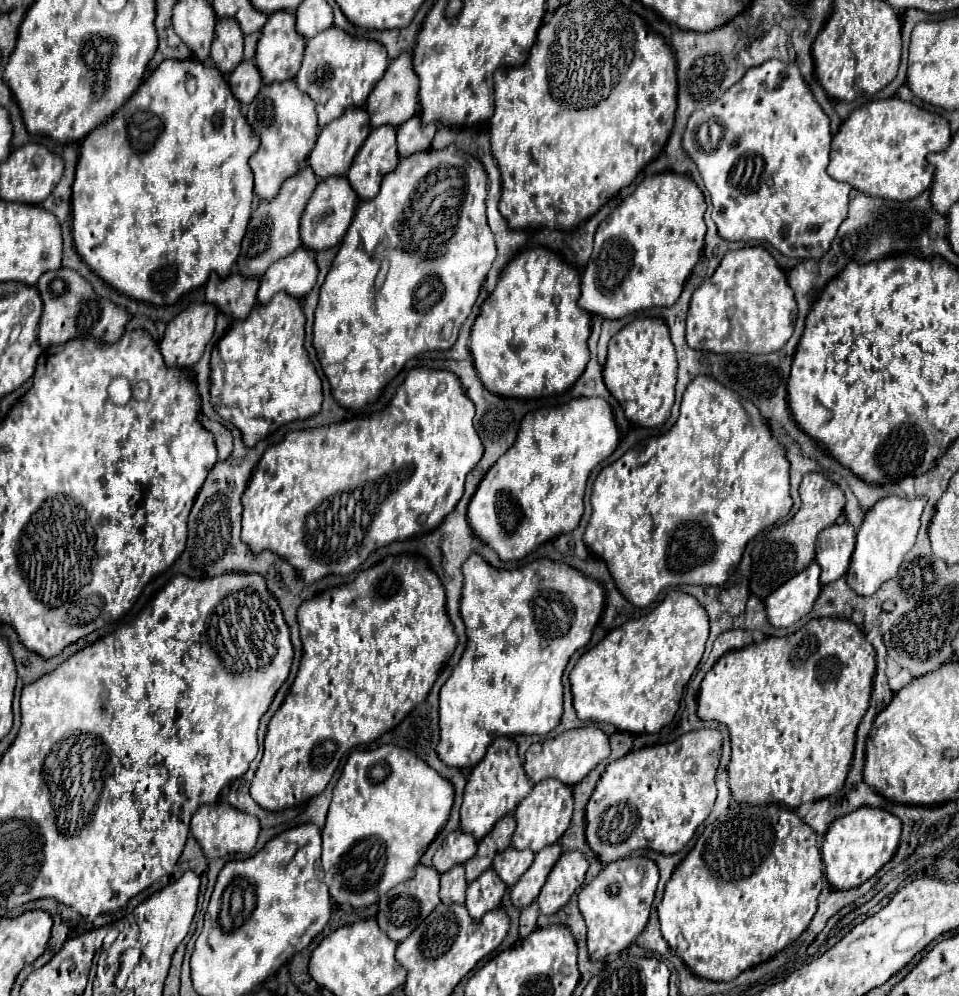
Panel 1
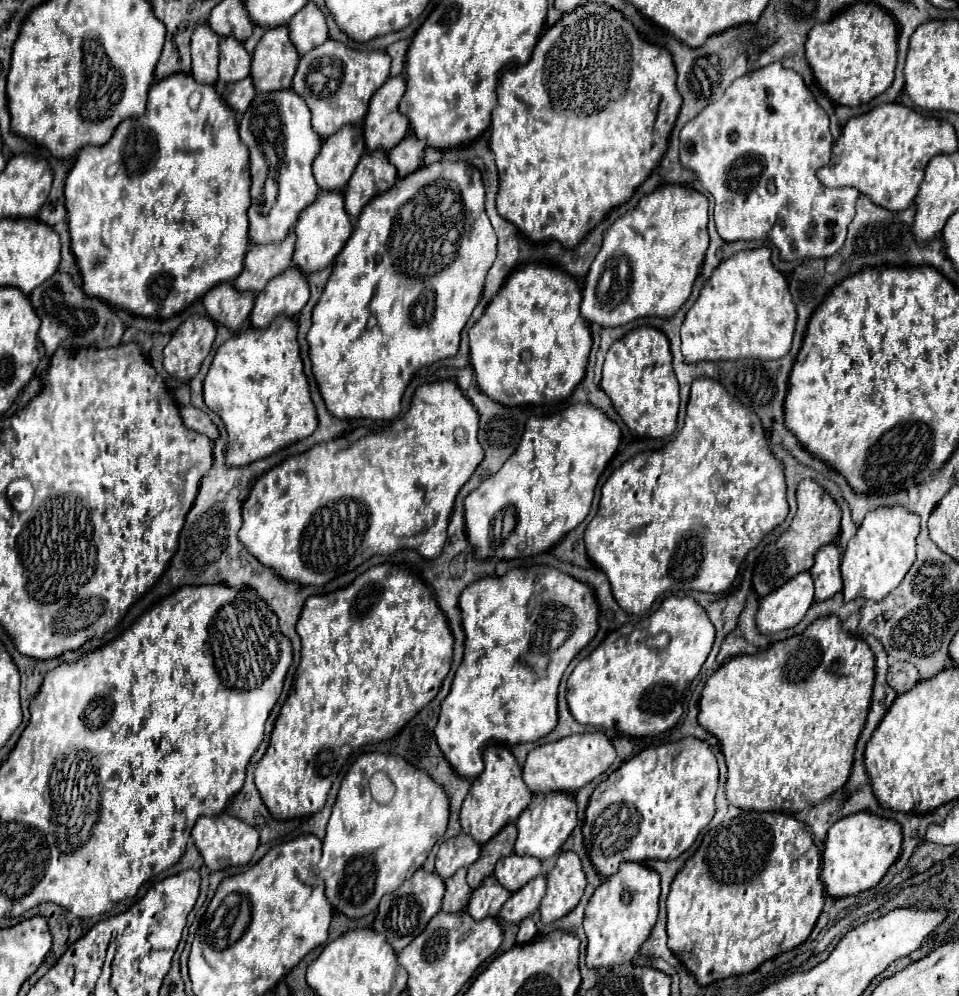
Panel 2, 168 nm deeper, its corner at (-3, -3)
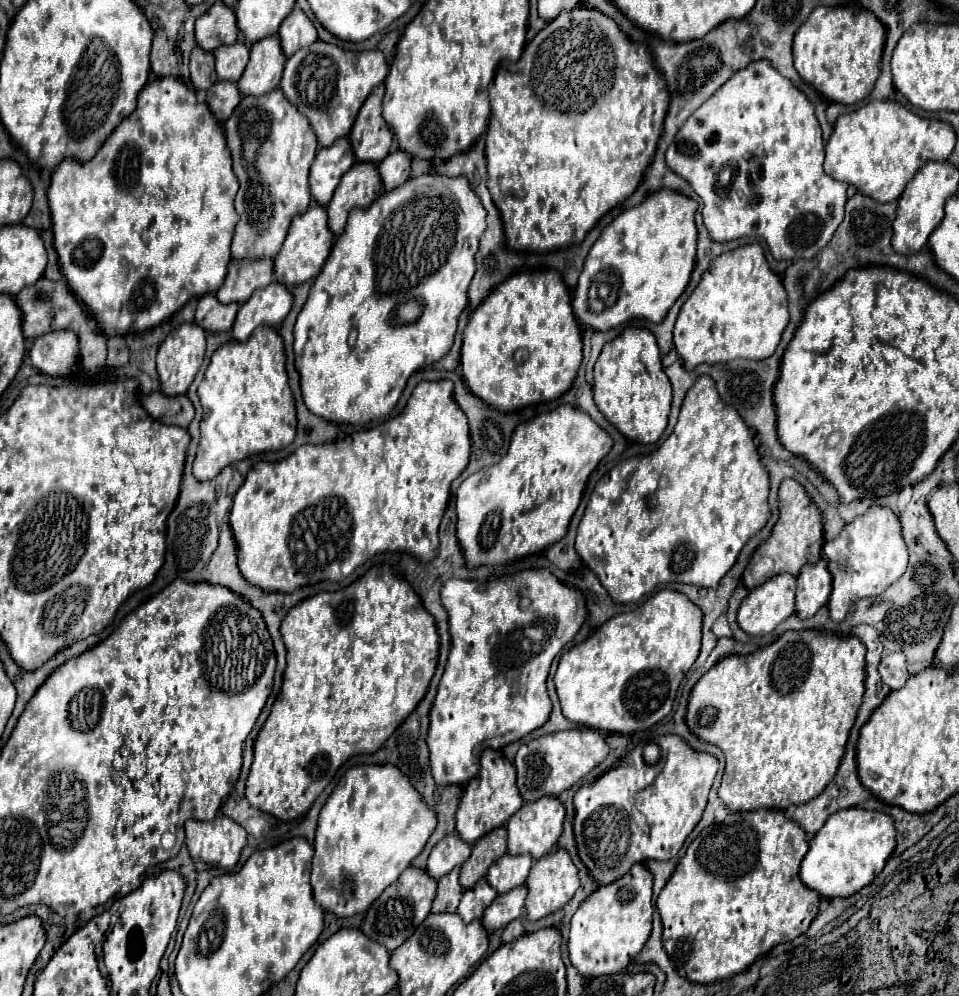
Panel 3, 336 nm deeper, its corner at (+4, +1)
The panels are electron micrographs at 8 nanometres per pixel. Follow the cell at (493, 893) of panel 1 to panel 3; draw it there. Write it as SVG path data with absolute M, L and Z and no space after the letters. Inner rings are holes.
M483 877L475 883L473 889L465 891L457 913L465 923L471 923L473 919L481 919L485 909L491 905L491 901L497 897L497 891L489 885L489 881Z

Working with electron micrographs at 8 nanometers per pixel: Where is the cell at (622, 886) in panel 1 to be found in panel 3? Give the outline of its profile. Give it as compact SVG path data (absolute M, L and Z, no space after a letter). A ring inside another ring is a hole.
M637 863L621 879L597 887L575 911L569 933L569 957L585 977L619 973L643 949L653 921L653 875Z

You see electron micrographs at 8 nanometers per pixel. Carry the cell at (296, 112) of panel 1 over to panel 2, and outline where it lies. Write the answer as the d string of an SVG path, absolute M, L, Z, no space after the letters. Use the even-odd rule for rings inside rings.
M284 89L284 91L276 91L276 93L258 93L256 99L250 103L248 111L242 115L240 139L250 151L250 175L252 175L252 187L250 187L252 203L248 207L248 219L250 219L248 237L256 245L280 243L294 229L294 223L298 221L300 211L304 211L310 203L314 203L314 199L320 191L316 185L314 173L312 173L312 161L320 153L322 139L320 139L320 135L316 135L316 131L310 125L308 105L292 89ZM270 183L276 187L272 193L268 191Z

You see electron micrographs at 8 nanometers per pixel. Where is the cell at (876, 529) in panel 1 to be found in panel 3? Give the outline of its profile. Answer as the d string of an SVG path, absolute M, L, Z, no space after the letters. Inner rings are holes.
M873 505L867 513L853 519L853 523L847 523L833 541L823 545L823 557L827 557L833 575L829 613L833 621L841 621L841 615L849 613L853 599L877 597L905 573L907 545L901 535L899 517L889 507Z

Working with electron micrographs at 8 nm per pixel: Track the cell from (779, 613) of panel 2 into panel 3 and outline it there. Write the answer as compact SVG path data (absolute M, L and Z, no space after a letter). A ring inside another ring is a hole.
M781 573L753 589L737 613L739 627L749 635L767 635L795 613L797 579Z

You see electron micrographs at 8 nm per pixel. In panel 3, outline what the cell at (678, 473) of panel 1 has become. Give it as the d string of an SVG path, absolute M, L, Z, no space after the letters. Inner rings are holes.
M701 375L693 387L687 391L685 399L683 399L683 405L681 405L681 415L679 415L679 421L673 429L673 433L665 439L665 443L649 453L647 457L631 457L623 463L619 463L617 467L613 467L609 473L605 473L593 493L591 493L591 499L587 503L587 509L585 509L585 515L577 527L577 539L575 539L575 551L577 555L583 559L583 563L599 577L601 585L607 589L609 597L615 601L615 603L633 603L633 601L639 601L643 595L649 595L653 589L657 587L663 587L667 583L691 583L691 585L699 585L699 587L717 587L719 581L725 577L725 573L733 567L739 551L743 549L743 545L753 537L757 535L765 525L767 521L771 519L771 509L769 509L769 503L767 503L767 497L769 497L769 473L767 469L761 465L761 459L759 459L759 453L757 453L757 445L755 445L755 435L753 431L747 427L747 423L743 421L743 417L739 415L737 409L729 407L727 403L721 401L721 397L717 395L717 389L715 389L715 383L709 375Z

